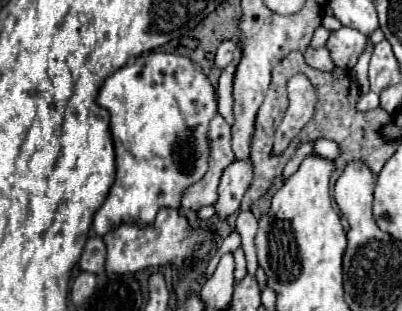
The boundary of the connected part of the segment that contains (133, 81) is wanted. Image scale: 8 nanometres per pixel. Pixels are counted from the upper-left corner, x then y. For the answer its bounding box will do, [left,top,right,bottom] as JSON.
[91,51,217,237]

